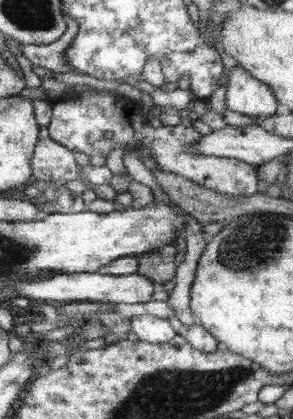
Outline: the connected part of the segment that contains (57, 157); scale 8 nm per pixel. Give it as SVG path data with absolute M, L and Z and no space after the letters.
M40 139L33 156L34 180L55 182L79 179L80 169L74 153L58 140Z

